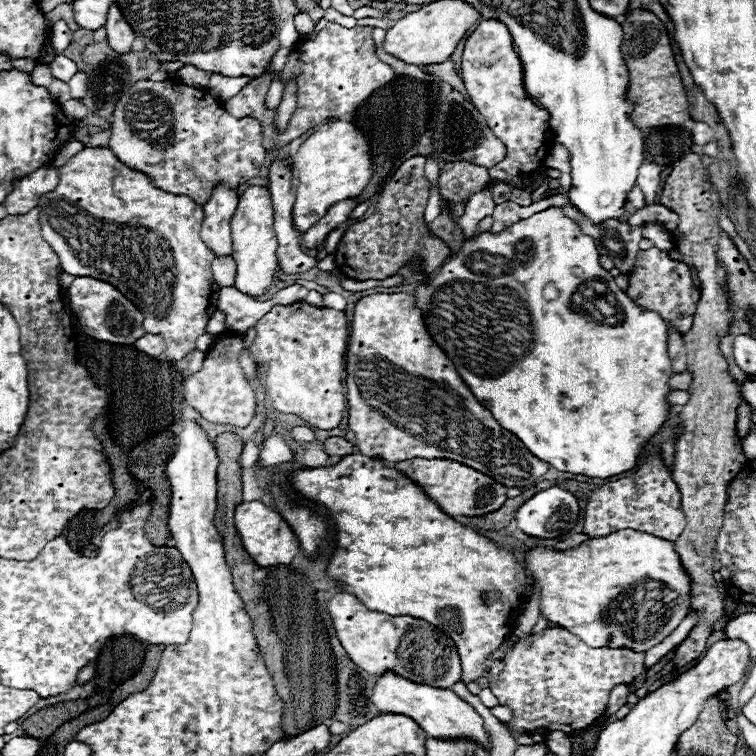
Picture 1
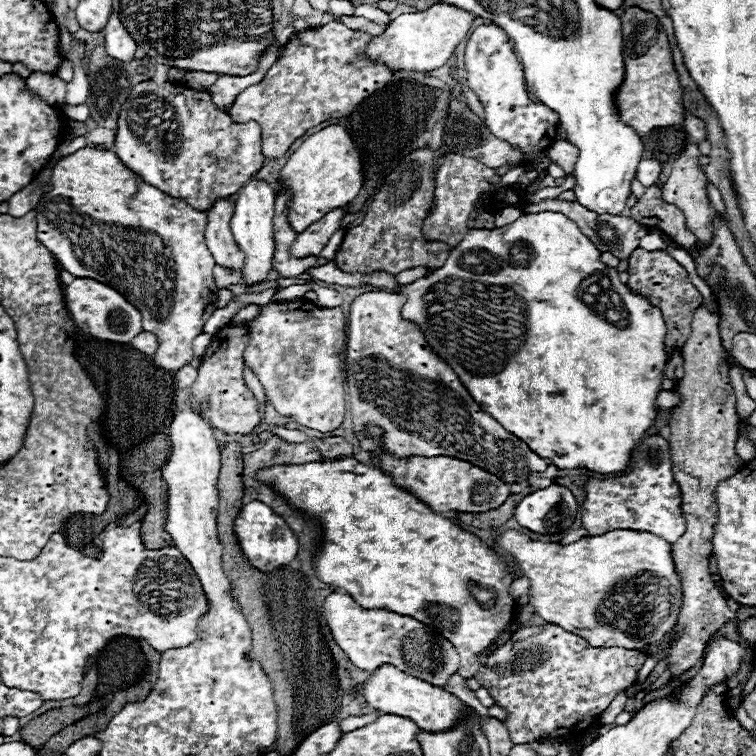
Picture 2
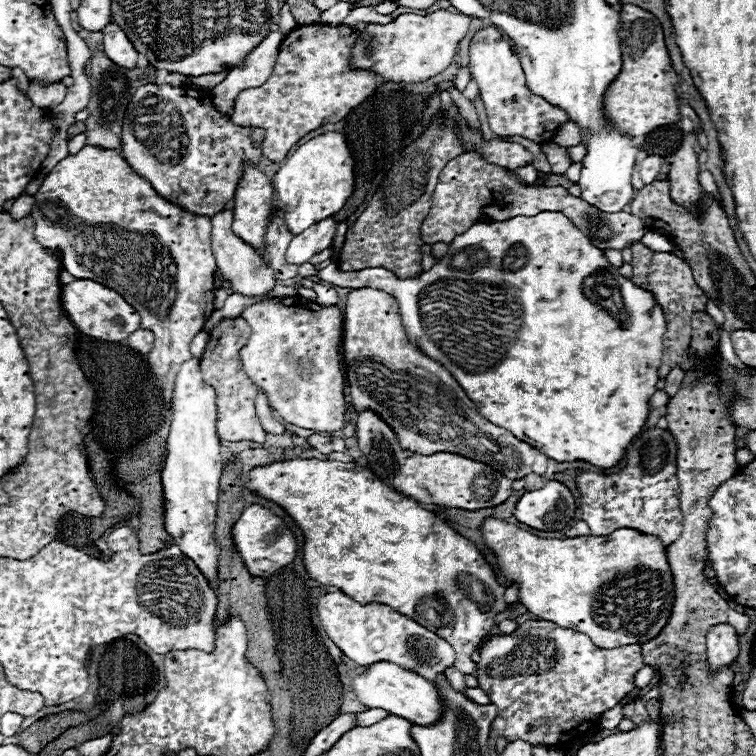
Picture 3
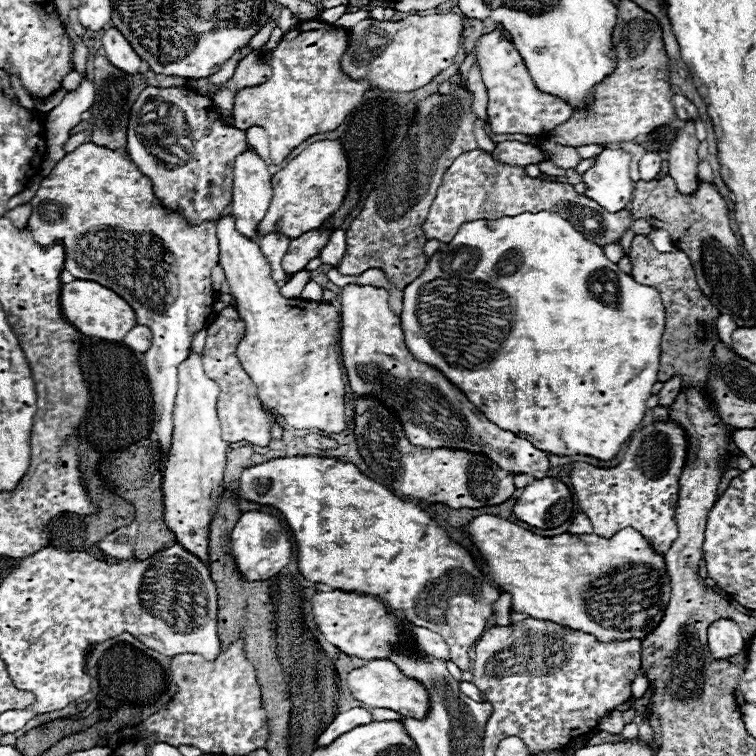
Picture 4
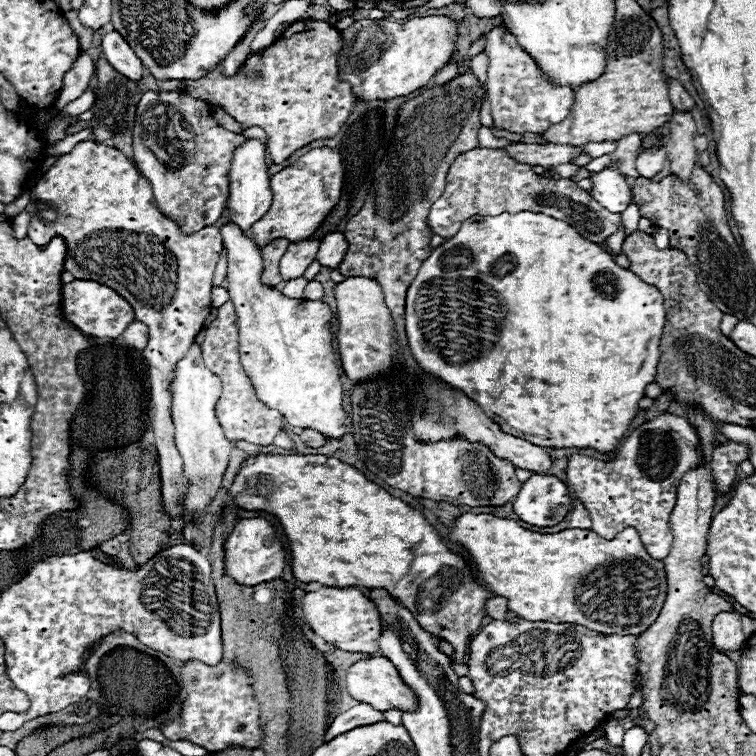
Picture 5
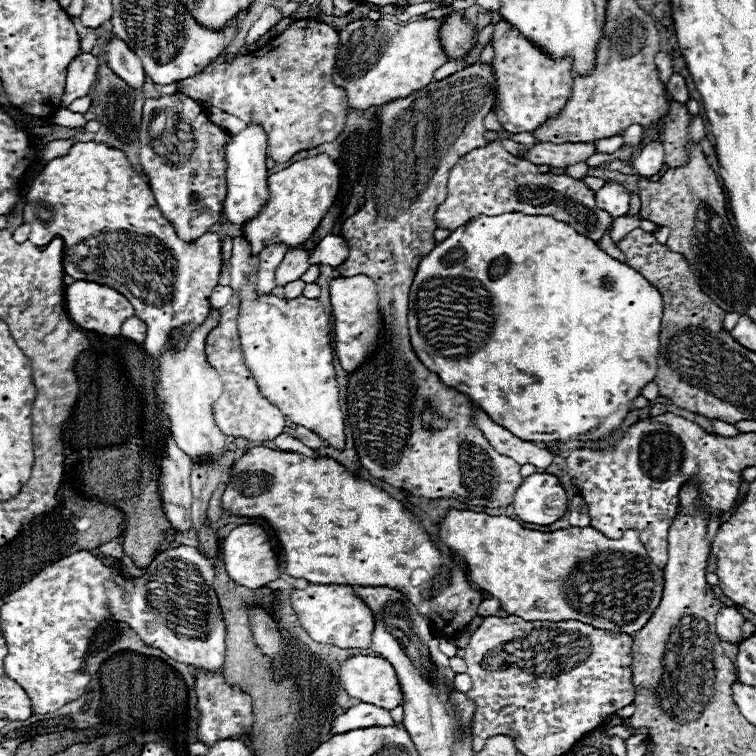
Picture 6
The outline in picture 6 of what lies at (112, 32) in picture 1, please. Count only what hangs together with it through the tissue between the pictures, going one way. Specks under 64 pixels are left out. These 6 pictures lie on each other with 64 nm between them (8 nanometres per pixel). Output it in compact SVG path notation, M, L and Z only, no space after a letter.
M114 38L106 48L106 60L108 66L112 68L112 72L116 72L116 76L120 76L130 88L142 88L144 86L144 68L140 58L118 38Z

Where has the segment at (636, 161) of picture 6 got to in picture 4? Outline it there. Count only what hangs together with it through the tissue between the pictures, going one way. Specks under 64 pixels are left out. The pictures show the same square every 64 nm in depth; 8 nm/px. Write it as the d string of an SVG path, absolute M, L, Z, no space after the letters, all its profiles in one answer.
M646 152L640 160L640 178L642 180L654 180L656 174L660 172L660 166L662 166L660 152Z

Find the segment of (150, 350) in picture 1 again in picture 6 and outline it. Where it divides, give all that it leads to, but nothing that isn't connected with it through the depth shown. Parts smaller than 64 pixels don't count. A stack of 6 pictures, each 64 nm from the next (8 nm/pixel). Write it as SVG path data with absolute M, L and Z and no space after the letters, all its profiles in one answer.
M132 316L132 318L128 318L128 320L122 324L122 332L120 332L120 334L122 334L124 338L130 338L130 340L142 344L144 338L146 338L146 324L144 324L140 318Z

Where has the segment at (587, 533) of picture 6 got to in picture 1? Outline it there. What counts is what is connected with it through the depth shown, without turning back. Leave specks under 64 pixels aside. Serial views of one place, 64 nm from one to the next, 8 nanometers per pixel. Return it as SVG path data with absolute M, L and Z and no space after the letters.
M626 528L608 536L590 538L572 550L556 550L548 546L528 548L524 552L524 564L526 572L538 582L540 588L540 614L580 636L592 648L608 646L646 652L660 644L686 618L690 608L690 578L682 570L674 544L646 532Z

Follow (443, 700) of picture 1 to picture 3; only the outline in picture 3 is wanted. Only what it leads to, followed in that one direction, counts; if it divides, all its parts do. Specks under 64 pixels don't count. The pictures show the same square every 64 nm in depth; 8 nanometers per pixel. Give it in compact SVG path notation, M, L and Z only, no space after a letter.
M376 662L376 664L368 666L362 674L354 676L352 688L356 692L356 698L362 704L366 704L368 708L384 708L384 710L392 712L394 716L406 718L406 720L422 724L422 726L434 724L442 712L438 690L422 676L408 672L392 662Z

